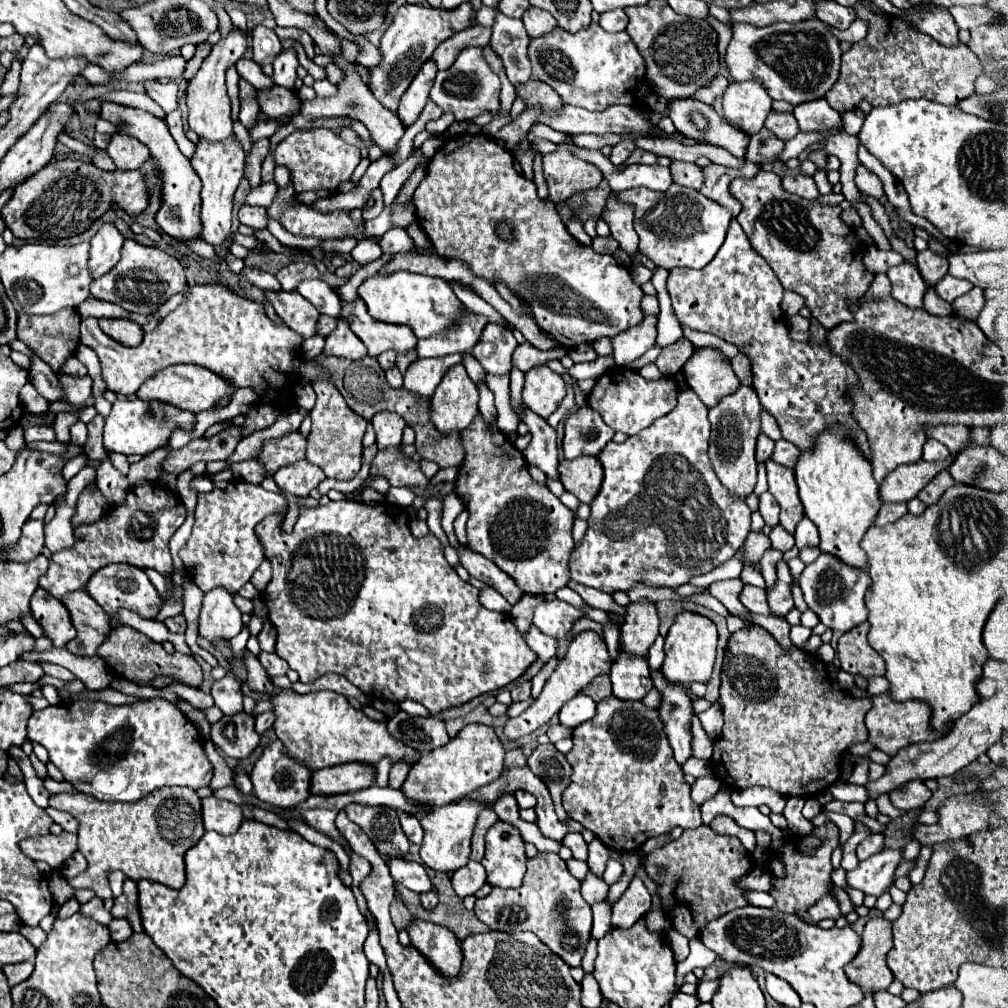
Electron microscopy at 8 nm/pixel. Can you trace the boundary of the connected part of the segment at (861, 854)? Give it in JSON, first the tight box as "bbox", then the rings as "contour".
{"bbox":[856,834,884,860],"contour":[[[870,834],[868,838],[864,838],[864,840],[858,844],[856,856],[858,856],[858,860],[866,860],[866,858],[870,858],[872,854],[880,852],[882,846],[884,846],[884,836],[882,836],[882,834]]]}

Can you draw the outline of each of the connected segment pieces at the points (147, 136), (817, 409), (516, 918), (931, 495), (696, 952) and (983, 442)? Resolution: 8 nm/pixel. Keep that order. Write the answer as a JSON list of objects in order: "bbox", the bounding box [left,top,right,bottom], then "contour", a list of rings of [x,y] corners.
[{"bbox":[102,102,202,242],"contour":[[[112,102],[102,104],[102,118],[108,122],[128,122],[126,128],[122,128],[122,134],[138,138],[144,146],[150,150],[150,160],[156,162],[160,170],[160,178],[164,182],[164,194],[162,194],[162,208],[156,214],[156,222],[160,230],[168,236],[172,236],[176,242],[188,242],[200,238],[202,222],[200,222],[200,180],[194,172],[190,160],[178,150],[168,126],[164,120],[152,116],[146,110],[136,110],[128,106],[116,106]]]},{"bbox":[668,220,872,460],"contour":[[[732,220],[722,248],[706,268],[670,270],[668,292],[676,318],[684,326],[710,332],[748,356],[754,374],[752,386],[762,408],[776,418],[784,440],[792,442],[800,452],[810,452],[826,428],[842,424],[848,428],[850,438],[854,438],[854,444],[866,460],[872,460],[868,438],[852,416],[854,402],[850,398],[850,388],[858,384],[854,368],[832,354],[826,342],[794,342],[788,336],[780,310],[784,288],[768,262],[750,248],[736,220]]]},{"bbox":[476,852,592,966],"contour":[[[540,852],[528,860],[522,886],[514,890],[492,888],[486,898],[476,900],[476,916],[500,932],[534,932],[566,964],[580,966],[592,928],[592,910],[580,894],[580,884],[570,876],[566,862],[558,854]]]},{"bbox":[918,470,956,506],"contour":[[[942,470],[930,484],[926,484],[926,486],[918,492],[918,498],[920,498],[924,504],[932,506],[932,504],[936,504],[936,502],[940,500],[940,496],[944,494],[944,490],[950,488],[950,486],[954,486],[954,484],[956,484],[956,482],[954,482],[954,478],[950,476],[950,472],[948,472],[948,470]]]},{"bbox":[676,940,718,991],"contour":[[[692,940],[689,942],[690,956],[684,962],[677,963],[676,965],[676,990],[679,991],[680,986],[684,984],[684,977],[688,972],[692,972],[696,966],[710,966],[718,956],[716,952],[708,950],[702,940]]]},{"bbox":[970,426,990,446],"contour":[[[982,426],[970,428],[970,440],[974,440],[974,444],[978,446],[988,446],[988,434],[990,434],[990,428],[982,428]]]}]

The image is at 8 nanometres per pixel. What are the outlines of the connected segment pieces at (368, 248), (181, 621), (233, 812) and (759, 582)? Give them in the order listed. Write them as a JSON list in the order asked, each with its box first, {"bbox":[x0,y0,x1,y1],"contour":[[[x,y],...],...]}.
[{"bbox":[352,240,384,266],"contour":[[[362,240],[362,242],[358,242],[358,246],[352,250],[352,258],[354,258],[360,266],[378,260],[382,254],[384,254],[382,248],[380,248],[378,244],[370,242],[370,240]]]},{"bbox":[164,614,186,634],"contour":[[[178,614],[174,618],[168,618],[168,620],[164,620],[164,624],[170,628],[170,632],[184,634],[184,630],[186,630],[186,618],[184,618],[184,614]]]},{"bbox":[202,796,244,834],"contour":[[[210,796],[202,800],[202,818],[206,830],[214,830],[218,834],[234,834],[240,828],[244,814],[238,804]]]},{"bbox":[740,562,766,588],"contour":[[[750,562],[744,564],[744,570],[742,570],[742,574],[740,574],[740,580],[742,580],[744,584],[754,584],[754,586],[766,588],[766,582],[764,582],[760,570],[758,570],[754,564],[750,564]]]}]

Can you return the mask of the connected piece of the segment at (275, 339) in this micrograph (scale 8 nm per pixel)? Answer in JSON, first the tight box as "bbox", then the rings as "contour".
{"bbox":[80,282,302,406],"contour":[[[220,282],[188,288],[184,302],[170,312],[154,332],[146,334],[142,344],[136,348],[122,346],[106,336],[98,328],[96,318],[82,320],[80,342],[98,354],[102,380],[114,394],[134,394],[142,386],[142,380],[154,376],[154,372],[162,368],[174,364],[196,364],[228,378],[234,388],[252,388],[262,404],[276,406],[286,404],[280,388],[294,376],[292,362],[302,346],[302,338],[288,326],[274,324],[264,314],[264,306],[260,302],[240,296]]]}

